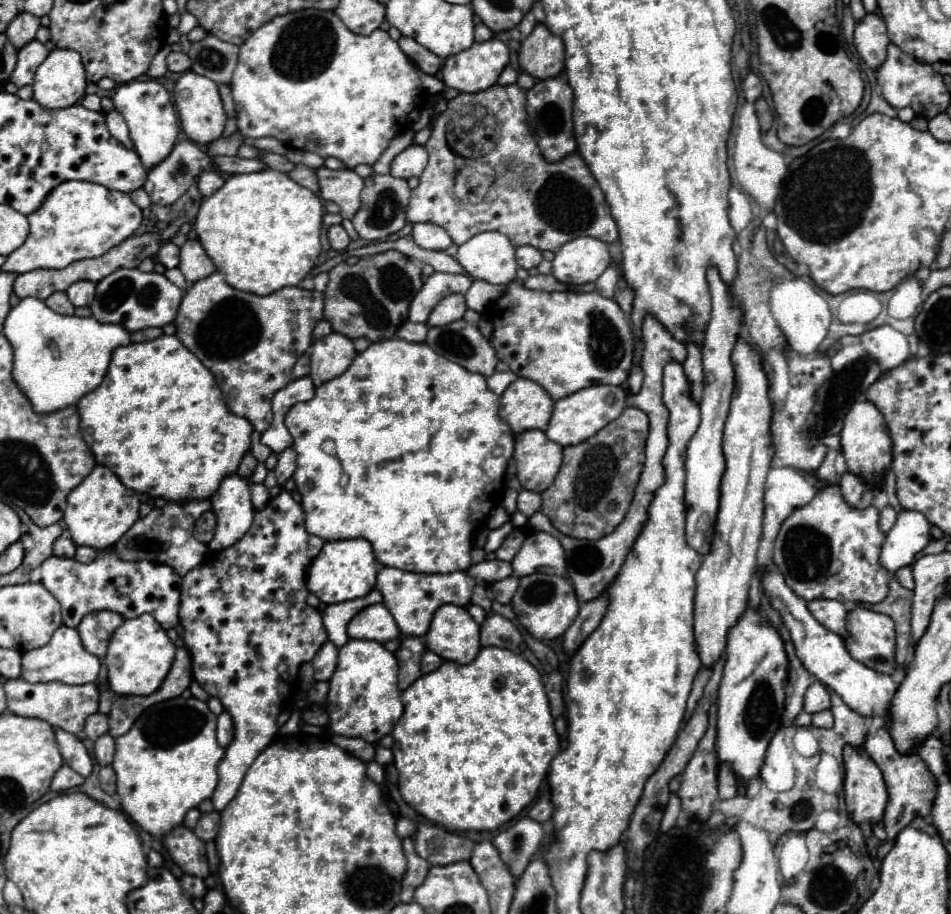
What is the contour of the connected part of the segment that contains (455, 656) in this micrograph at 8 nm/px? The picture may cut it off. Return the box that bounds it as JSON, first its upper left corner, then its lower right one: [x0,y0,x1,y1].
[424,604,480,664]

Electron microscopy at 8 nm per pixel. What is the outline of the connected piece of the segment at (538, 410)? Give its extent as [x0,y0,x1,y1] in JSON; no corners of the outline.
[500,378,552,434]

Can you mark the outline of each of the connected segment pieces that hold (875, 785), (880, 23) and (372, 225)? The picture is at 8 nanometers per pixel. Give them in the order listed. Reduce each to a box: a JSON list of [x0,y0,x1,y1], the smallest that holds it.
[[844,746,888,824],[854,14,890,68],[352,174,410,242]]

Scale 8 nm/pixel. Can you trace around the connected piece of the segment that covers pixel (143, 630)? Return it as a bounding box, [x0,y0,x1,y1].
[104,614,176,696]

